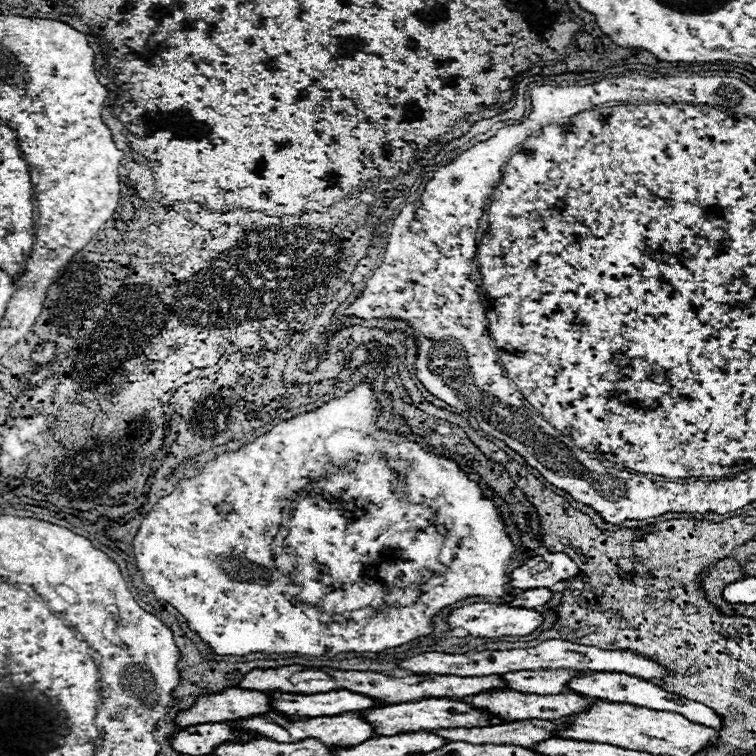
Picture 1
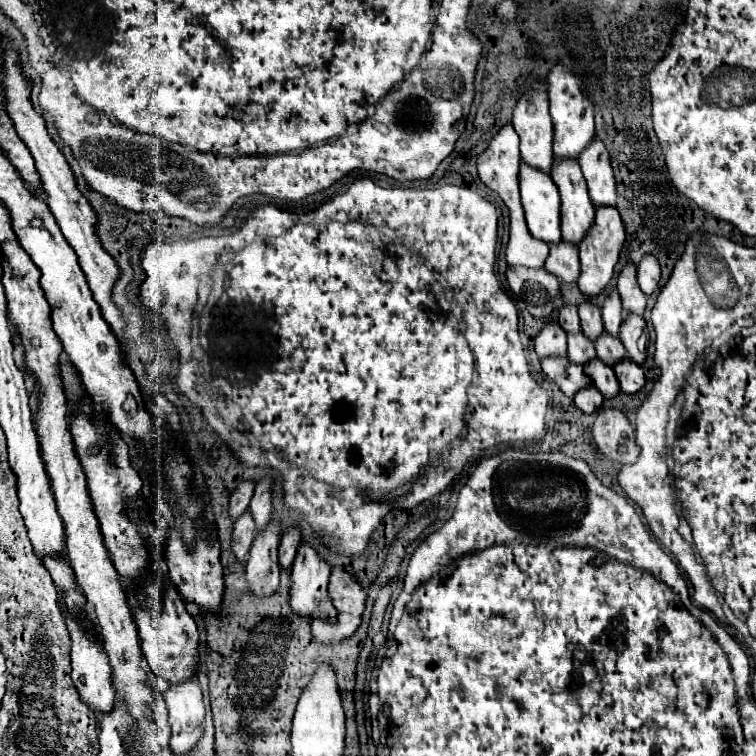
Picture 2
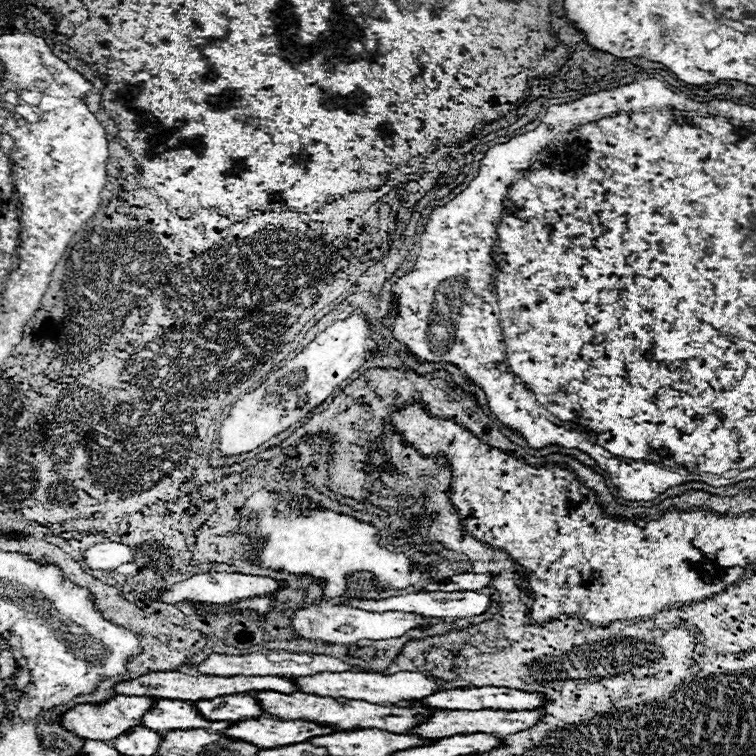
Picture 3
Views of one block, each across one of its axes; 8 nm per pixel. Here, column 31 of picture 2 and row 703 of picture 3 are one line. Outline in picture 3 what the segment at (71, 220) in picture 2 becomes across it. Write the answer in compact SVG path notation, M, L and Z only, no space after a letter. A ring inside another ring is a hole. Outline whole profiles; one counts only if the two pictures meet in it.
M114 696L102 704L78 704L76 708L66 710L60 718L58 724L66 728L68 732L78 734L80 738L90 738L90 740L102 740L108 742L112 738L122 736L122 732L128 732L134 726L140 726L142 716L150 710L152 698L146 696Z

